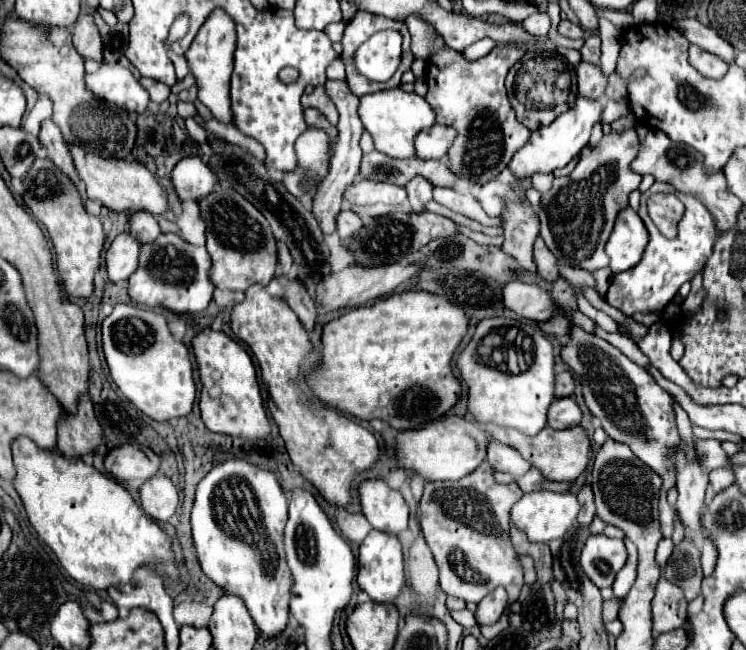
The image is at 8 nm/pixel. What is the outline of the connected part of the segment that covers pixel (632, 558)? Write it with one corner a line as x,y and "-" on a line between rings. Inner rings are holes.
625,537
625,545
627,545
629,557
627,557
625,567
619,571
619,575
617,575
615,583
613,583
613,591
615,593
627,593
631,589
631,585
635,581
635,573
637,573
637,549
627,537

